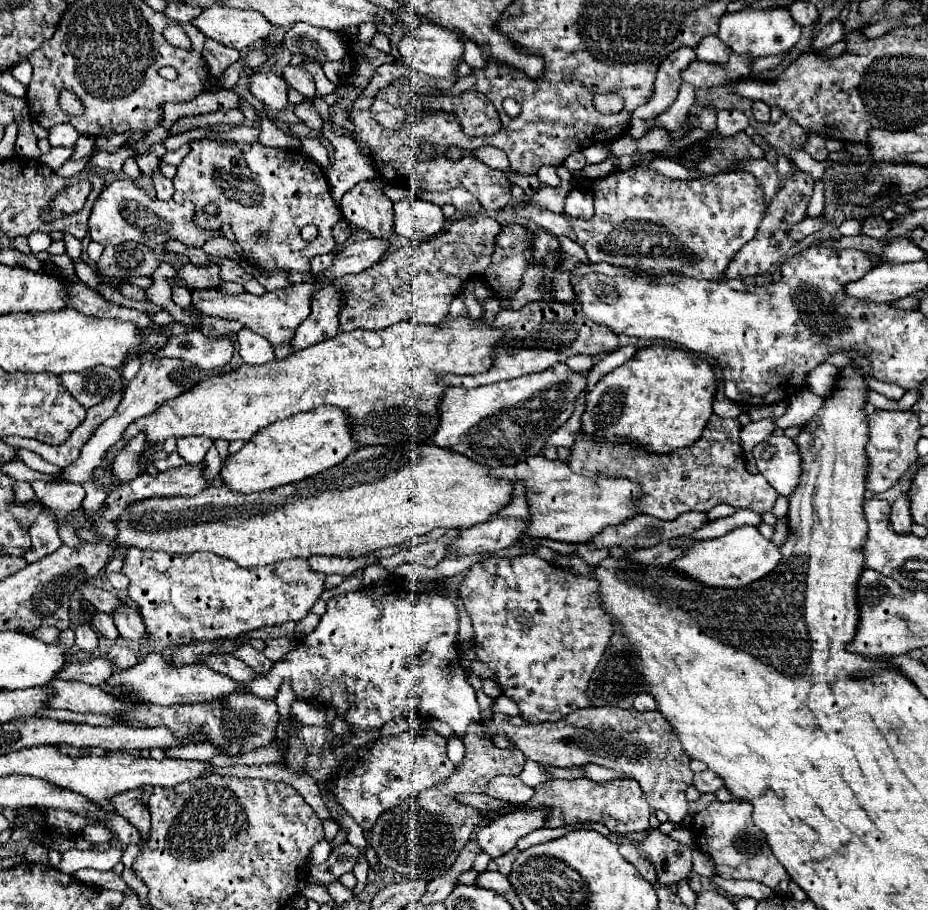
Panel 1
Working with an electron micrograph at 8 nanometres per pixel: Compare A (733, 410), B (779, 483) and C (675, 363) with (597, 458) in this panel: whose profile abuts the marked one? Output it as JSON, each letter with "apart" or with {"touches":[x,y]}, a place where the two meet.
{"A":{"touches":[724,417]},"B":{"touches":[769,483]},"C":{"touches":[643,445]}}

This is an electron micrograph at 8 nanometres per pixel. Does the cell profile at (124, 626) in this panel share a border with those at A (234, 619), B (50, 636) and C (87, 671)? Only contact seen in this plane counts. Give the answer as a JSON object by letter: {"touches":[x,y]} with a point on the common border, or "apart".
{"A":{"touches":[143,622]},"B":"apart","C":"apart"}

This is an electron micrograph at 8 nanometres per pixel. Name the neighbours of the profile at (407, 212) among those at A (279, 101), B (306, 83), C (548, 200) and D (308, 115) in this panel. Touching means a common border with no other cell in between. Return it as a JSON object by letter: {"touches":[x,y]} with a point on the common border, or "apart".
{"A":"apart","B":"apart","C":"apart","D":"apart"}

